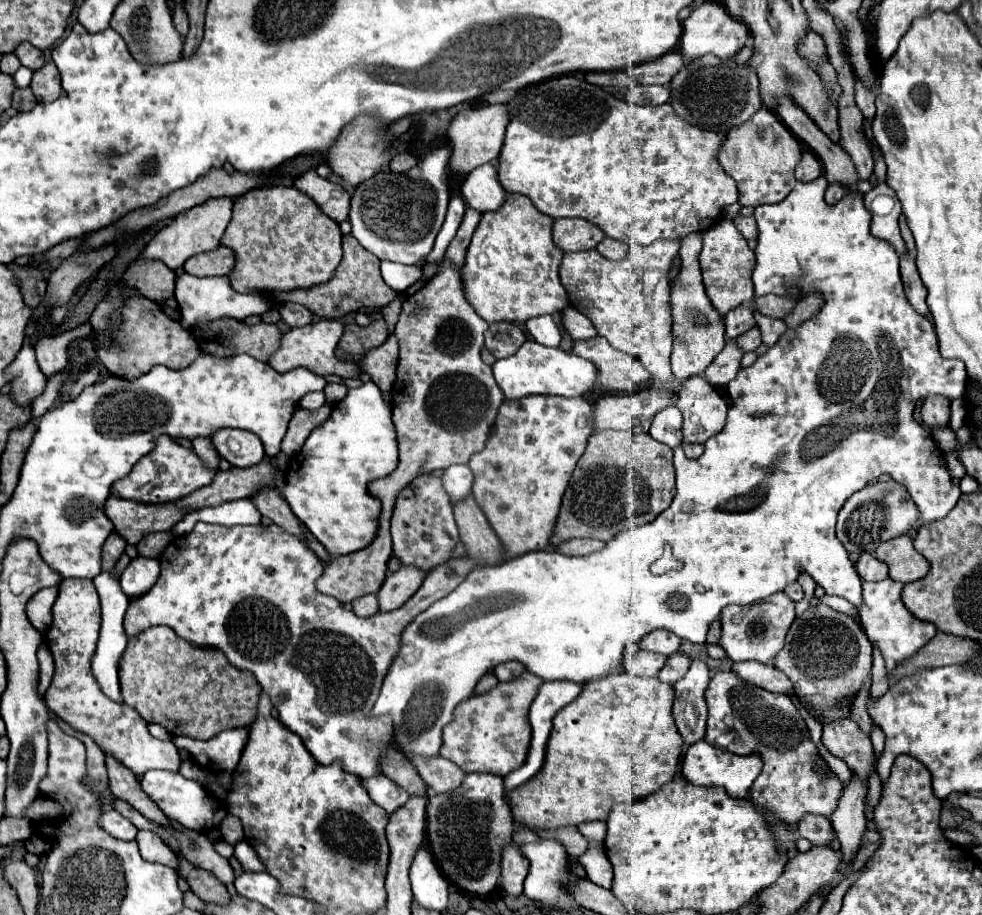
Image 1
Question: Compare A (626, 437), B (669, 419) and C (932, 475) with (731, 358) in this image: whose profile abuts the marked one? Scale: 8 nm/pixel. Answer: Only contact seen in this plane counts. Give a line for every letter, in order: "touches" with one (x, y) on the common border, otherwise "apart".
A: apart
B: apart
C: touches (733, 378)

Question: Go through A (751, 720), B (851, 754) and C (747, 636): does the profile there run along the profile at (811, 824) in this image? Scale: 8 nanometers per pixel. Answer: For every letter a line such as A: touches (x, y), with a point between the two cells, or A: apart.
A: touches (812, 813)
B: apart
C: apart

